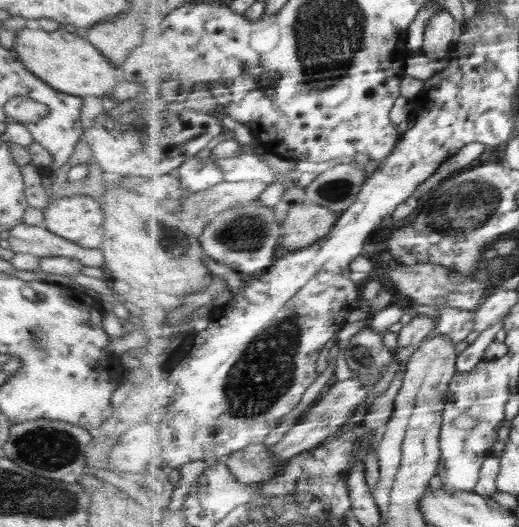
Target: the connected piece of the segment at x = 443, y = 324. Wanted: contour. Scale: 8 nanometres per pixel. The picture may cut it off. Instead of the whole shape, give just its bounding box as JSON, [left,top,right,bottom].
[437,308,478,346]

